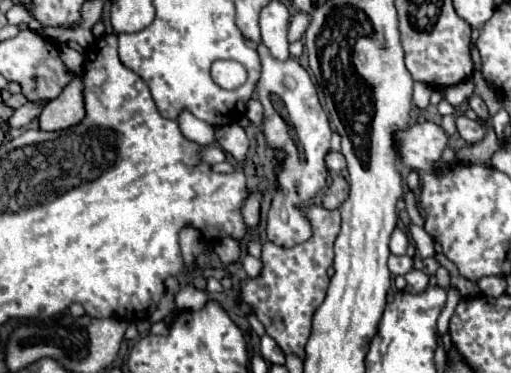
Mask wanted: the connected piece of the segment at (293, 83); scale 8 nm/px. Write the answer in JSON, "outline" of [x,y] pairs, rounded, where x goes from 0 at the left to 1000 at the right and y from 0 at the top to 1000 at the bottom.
{"outline":[[[507,121],[507,153],[515,185],[503,223],[503,255],[523,314],[515,319],[519,383],[530,405],[558,405],[558,426],[546,437],[542,469],[546,507],[534,523],[530,560],[523,571],[523,635],[546,662],[573,662],[613,630],[609,598],[589,560],[640,501],[644,458],[636,448],[636,416],[648,405],[648,340],[624,282],[620,239],[581,158],[534,158],[519,121]]]}

